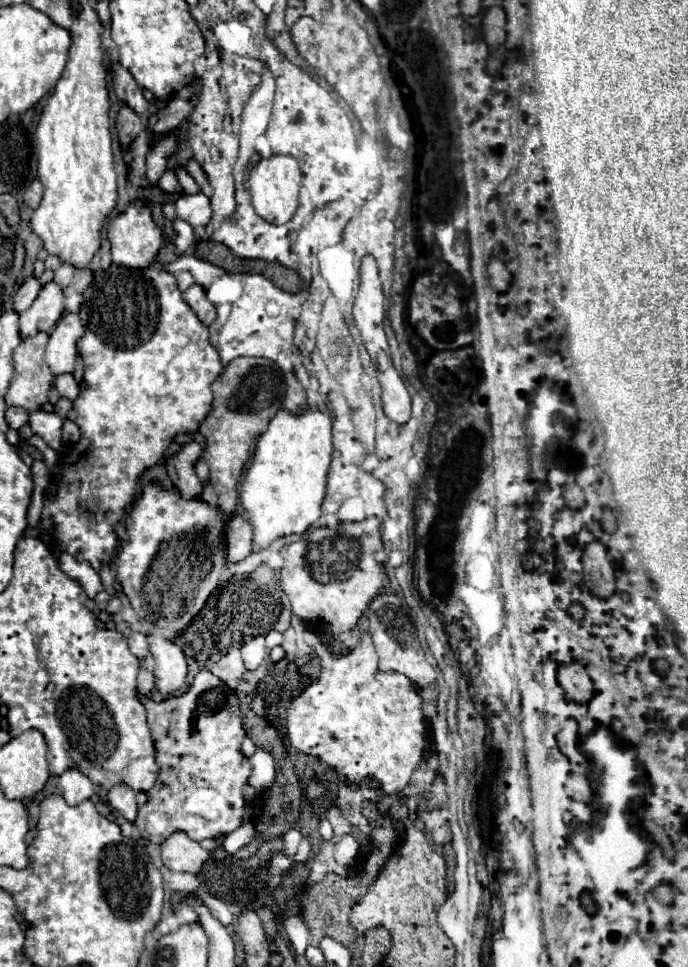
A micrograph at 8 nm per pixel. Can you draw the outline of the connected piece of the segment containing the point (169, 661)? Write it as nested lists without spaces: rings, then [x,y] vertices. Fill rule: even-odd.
[[[148,634],[150,652],[156,660],[156,690],[160,694],[172,694],[186,682],[186,656],[180,646],[168,642],[160,634]]]

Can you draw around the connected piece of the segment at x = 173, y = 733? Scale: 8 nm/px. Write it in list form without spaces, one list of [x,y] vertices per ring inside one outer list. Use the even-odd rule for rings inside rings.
[[[202,670],[196,674],[190,690],[182,696],[166,698],[162,702],[154,702],[146,698],[144,694],[138,694],[138,698],[144,704],[146,714],[148,714],[148,726],[152,730],[152,740],[156,748],[156,764],[160,768],[154,788],[146,792],[148,802],[138,808],[138,816],[134,820],[134,826],[140,830],[142,838],[154,844],[160,844],[172,832],[184,830],[188,832],[192,840],[200,842],[204,838],[228,836],[230,832],[234,832],[238,824],[242,824],[242,816],[244,816],[242,786],[248,782],[250,772],[252,772],[248,758],[240,750],[246,734],[242,728],[242,716],[240,716],[238,700],[234,692],[220,678],[216,678],[208,670]],[[212,690],[216,690],[220,698],[220,702],[216,702],[214,708],[202,702],[202,696]]]

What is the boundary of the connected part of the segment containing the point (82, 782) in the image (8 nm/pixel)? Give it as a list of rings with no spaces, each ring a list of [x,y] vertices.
[[[70,768],[70,770],[66,770],[64,774],[58,776],[58,794],[70,806],[76,806],[76,804],[92,798],[94,790],[96,790],[94,782],[76,768]]]

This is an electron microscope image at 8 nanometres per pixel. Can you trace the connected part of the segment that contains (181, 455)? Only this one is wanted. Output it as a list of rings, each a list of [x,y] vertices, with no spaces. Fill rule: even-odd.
[[[188,442],[166,460],[166,472],[180,490],[180,494],[184,494],[184,498],[196,498],[202,492],[202,484],[194,470],[194,464],[200,458],[200,454],[202,446],[198,442]]]

